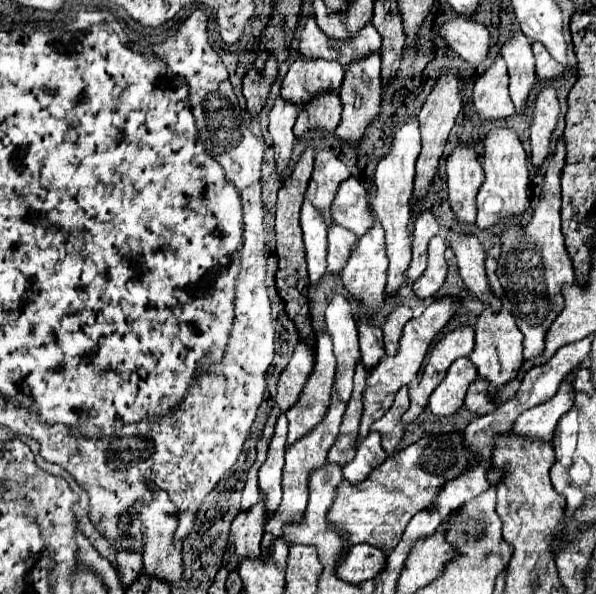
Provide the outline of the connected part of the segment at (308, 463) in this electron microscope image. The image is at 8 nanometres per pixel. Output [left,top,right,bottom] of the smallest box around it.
[261,392,345,558]

